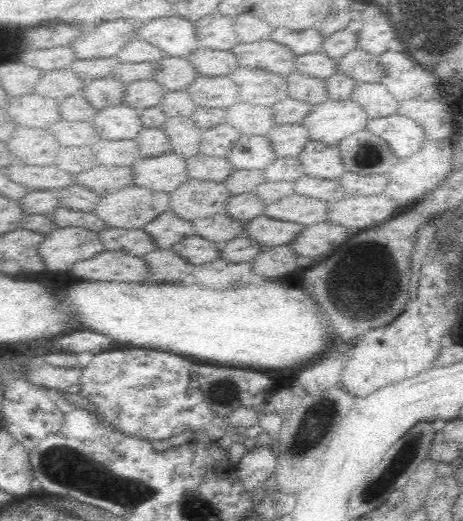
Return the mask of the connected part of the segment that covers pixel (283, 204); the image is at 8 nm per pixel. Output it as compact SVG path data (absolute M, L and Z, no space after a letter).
M290 193L282 197L280 201L276 201L274 205L266 205L262 213L270 219L292 221L292 223L308 227L326 219L326 211L328 211L326 205L328 205L327 202Z

